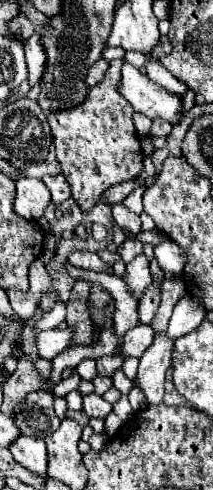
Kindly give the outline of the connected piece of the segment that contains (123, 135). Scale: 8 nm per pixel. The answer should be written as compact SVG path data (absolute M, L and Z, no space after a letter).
M112 60L104 80L90 88L86 102L82 102L80 106L48 114L48 124L54 132L56 158L62 168L62 176L72 188L72 198L84 212L92 210L110 186L138 178L144 168L144 152L132 122L134 108L118 92L120 66L122 60Z

